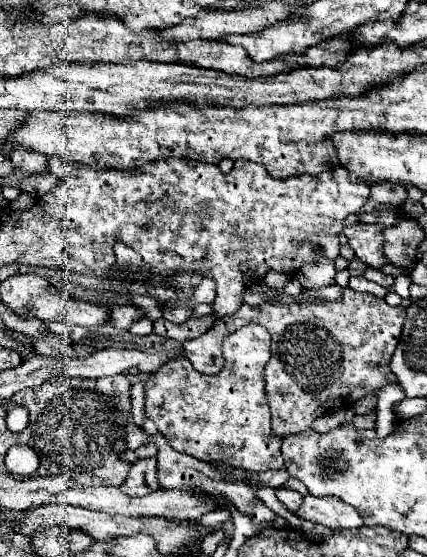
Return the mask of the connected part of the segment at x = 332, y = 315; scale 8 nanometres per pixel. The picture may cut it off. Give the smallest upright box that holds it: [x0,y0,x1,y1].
[182,289,406,437]

